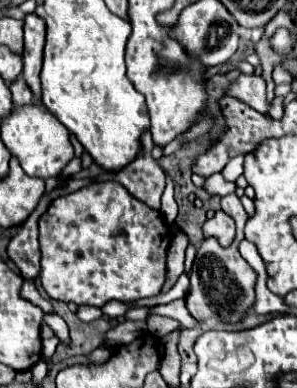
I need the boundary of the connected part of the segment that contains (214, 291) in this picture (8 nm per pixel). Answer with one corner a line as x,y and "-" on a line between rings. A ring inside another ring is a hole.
236,193
223,196
221,198
221,209
231,216
235,222
235,240
227,248
221,248
217,244
217,240
213,240
213,238
207,238
199,244
197,256
195,256
191,274
189,274
191,284
189,284
189,292
185,296
185,304
187,304
189,314
197,322
219,318
221,322
227,322
227,324
239,324
249,314
249,310
253,308
257,272
241,258
241,254
237,250
239,242
245,238
243,228
245,228
248,220
248,215
245,214
240,198

